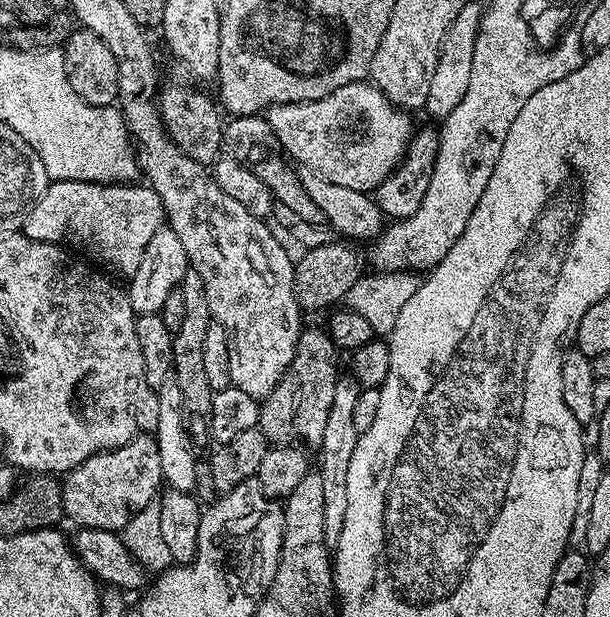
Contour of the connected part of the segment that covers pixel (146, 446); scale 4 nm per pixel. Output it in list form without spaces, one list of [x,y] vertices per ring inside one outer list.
[[[150,433],[138,434],[136,438],[129,440],[129,444],[125,444],[121,448],[113,448],[112,450],[106,450],[100,454],[89,456],[89,460],[85,460],[76,470],[71,471],[70,474],[62,479],[61,485],[63,487],[64,515],[66,515],[68,519],[72,518],[72,520],[75,521],[74,525],[76,527],[83,527],[85,529],[109,529],[119,532],[122,531],[123,527],[127,525],[127,521],[134,516],[137,511],[145,509],[146,506],[150,506],[156,501],[157,495],[164,485],[163,473],[161,472],[161,452],[157,452],[157,444]]]

